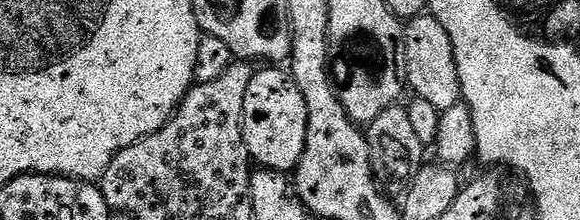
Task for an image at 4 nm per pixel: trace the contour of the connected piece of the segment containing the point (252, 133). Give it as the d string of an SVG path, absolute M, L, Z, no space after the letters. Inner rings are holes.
M278 69L255 72L250 78L242 108L242 148L263 170L293 174L306 146L306 100L298 84Z

